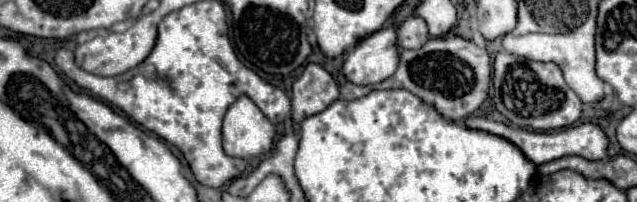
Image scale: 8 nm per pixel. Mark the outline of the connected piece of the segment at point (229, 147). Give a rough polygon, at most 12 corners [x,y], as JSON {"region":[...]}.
{"region":[[240,97],[222,123],[230,157],[272,149],[276,127]]}

